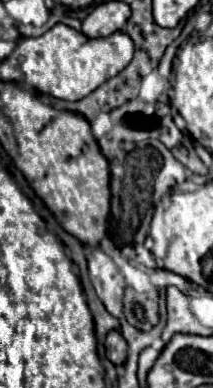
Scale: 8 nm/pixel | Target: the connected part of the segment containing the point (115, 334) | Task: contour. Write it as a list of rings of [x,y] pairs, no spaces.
[[[111,330],[105,338],[105,348],[107,348],[107,358],[113,364],[123,364],[127,358],[127,342],[121,336],[119,330]]]

